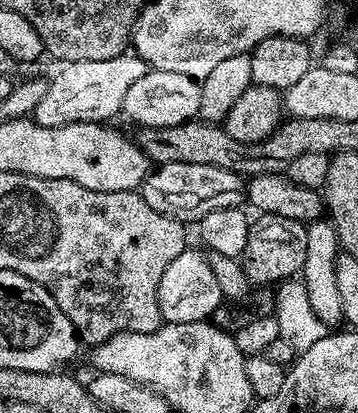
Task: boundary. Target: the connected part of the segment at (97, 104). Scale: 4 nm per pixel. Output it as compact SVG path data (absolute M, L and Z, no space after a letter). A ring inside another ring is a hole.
M125 52L110 60L78 60L65 62L59 67L56 75L51 75L46 96L38 100L38 108L34 108L31 117L43 126L61 126L62 124L78 124L79 122L103 122L112 120L124 109L126 91L137 80L146 76L150 69L135 52Z

